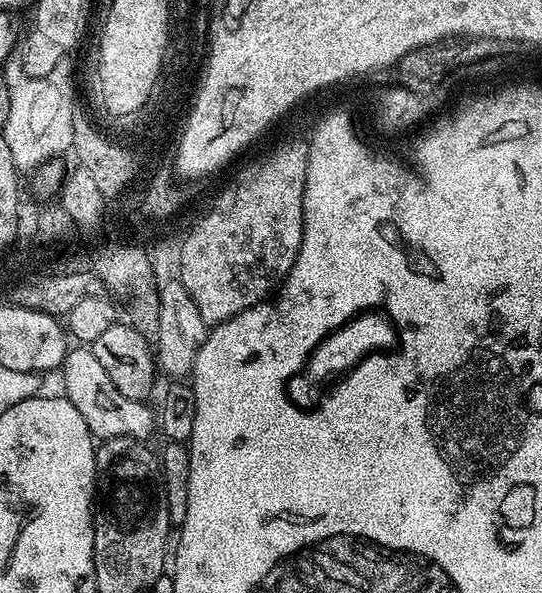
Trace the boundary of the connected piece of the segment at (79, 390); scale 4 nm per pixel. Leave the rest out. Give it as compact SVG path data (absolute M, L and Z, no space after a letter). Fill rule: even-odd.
M73 346L65 353L65 363L59 369L61 380L65 383L63 395L66 400L83 414L83 422L91 430L91 434L98 440L110 440L111 438L135 438L148 441L149 435L155 432L155 412L144 400L127 398L115 390L115 382L103 370L99 358L95 358L92 347ZM77 347L77 348L73 348Z

